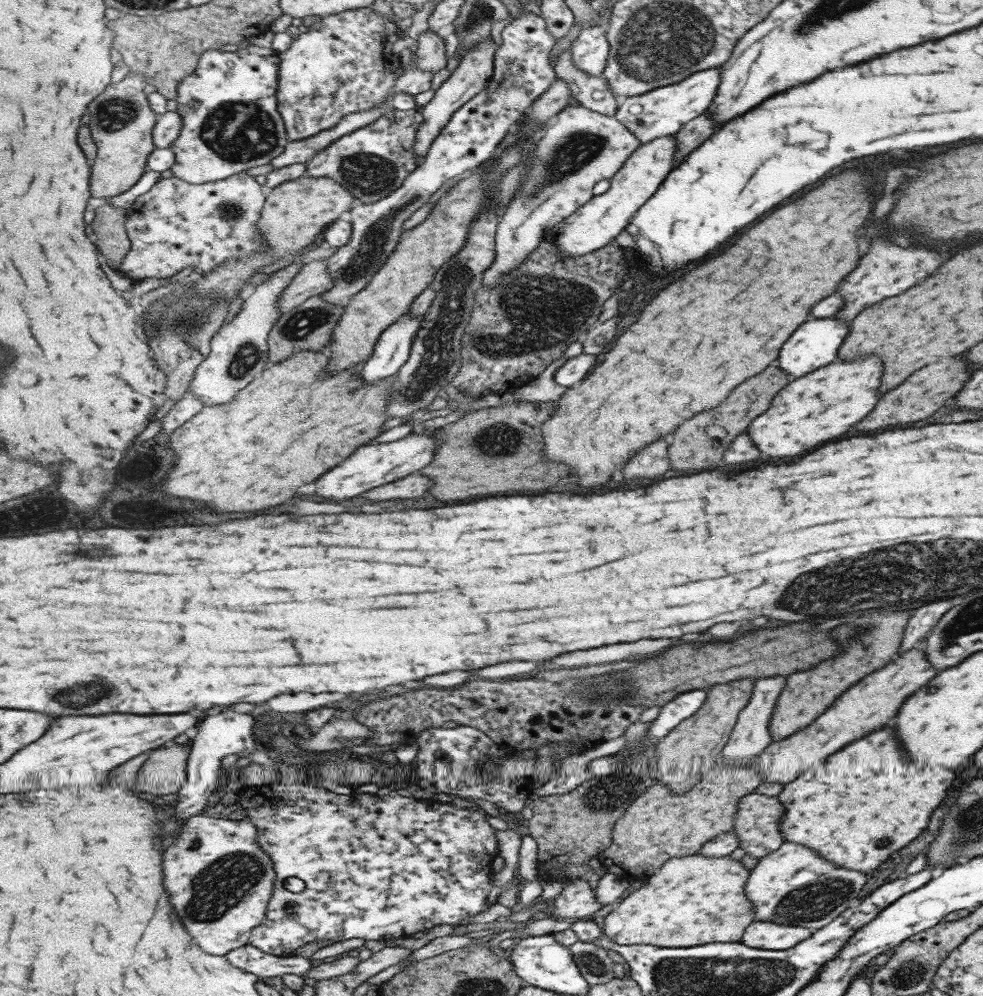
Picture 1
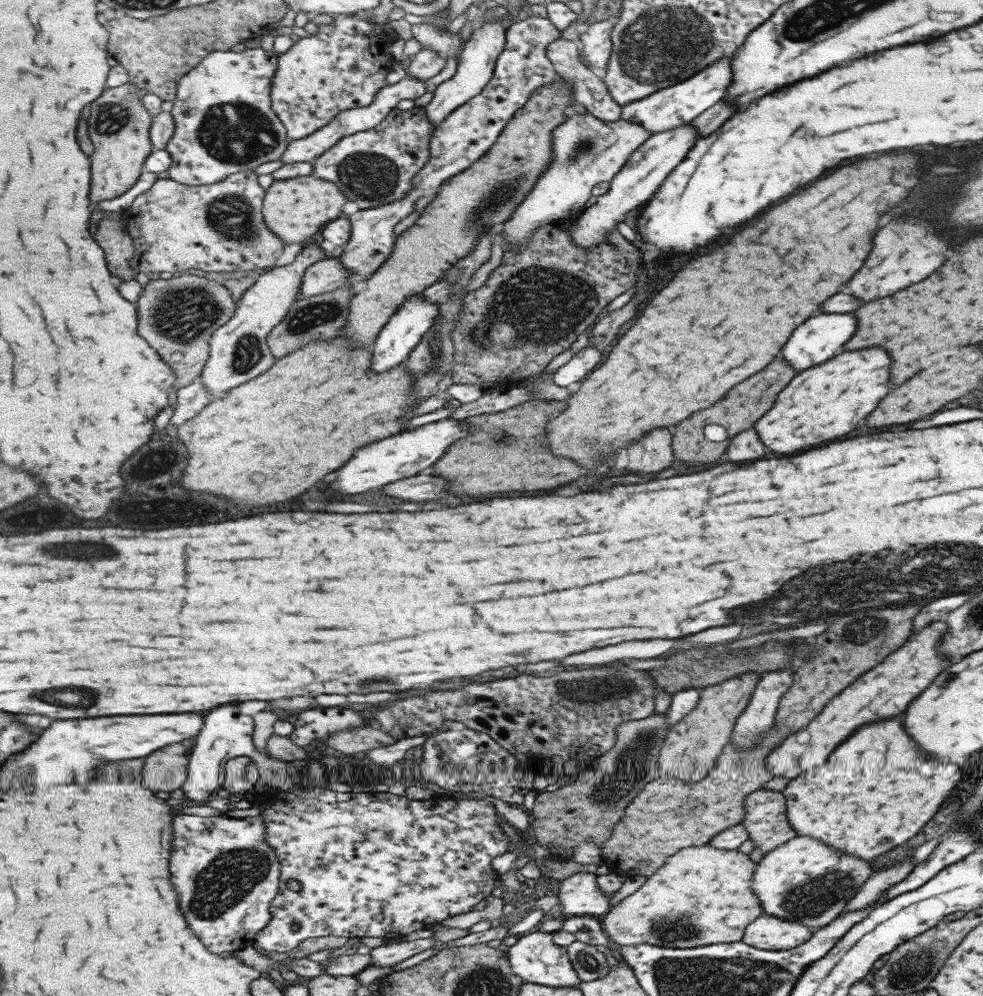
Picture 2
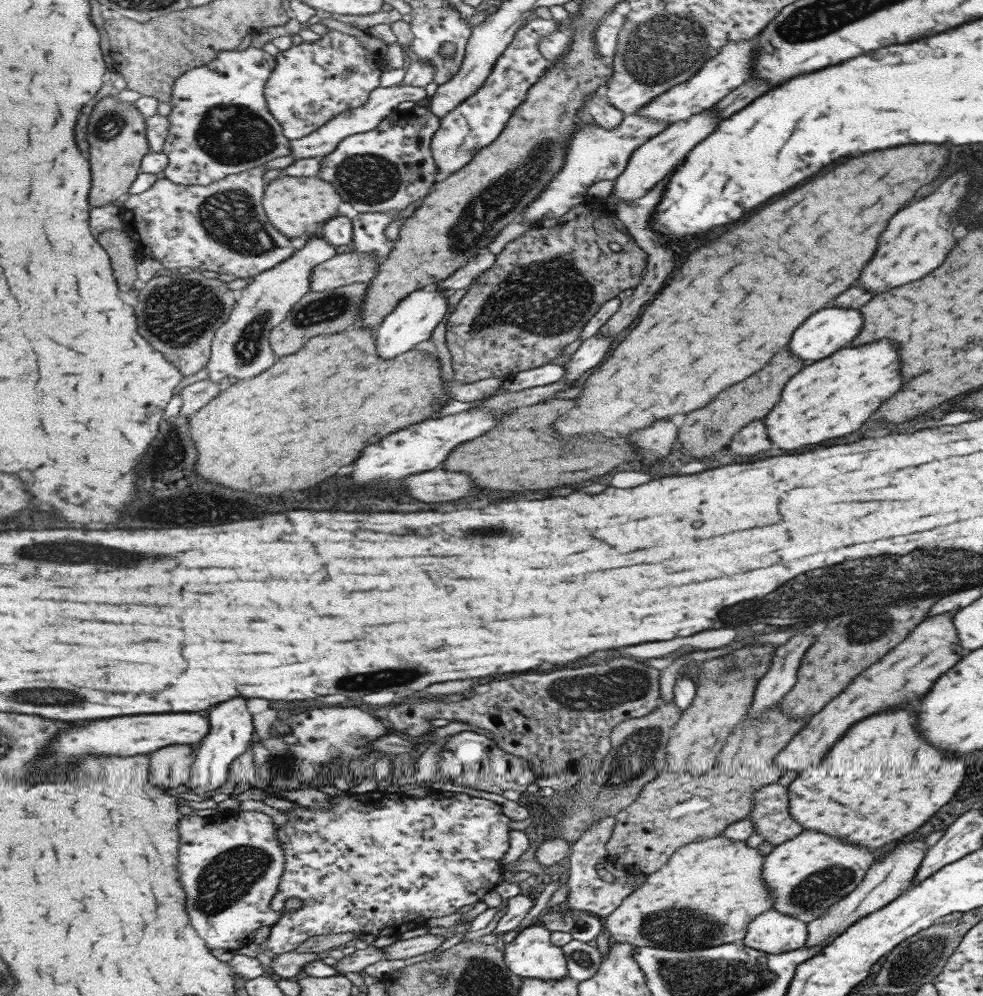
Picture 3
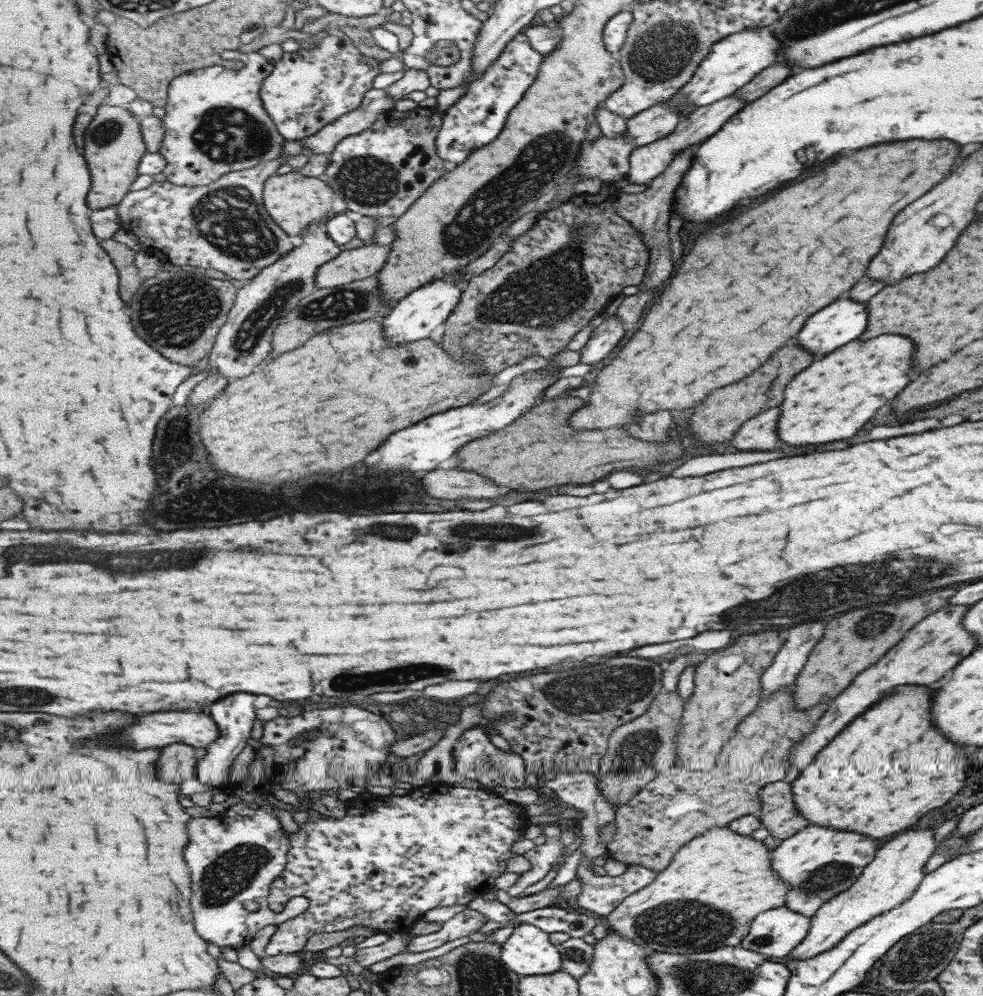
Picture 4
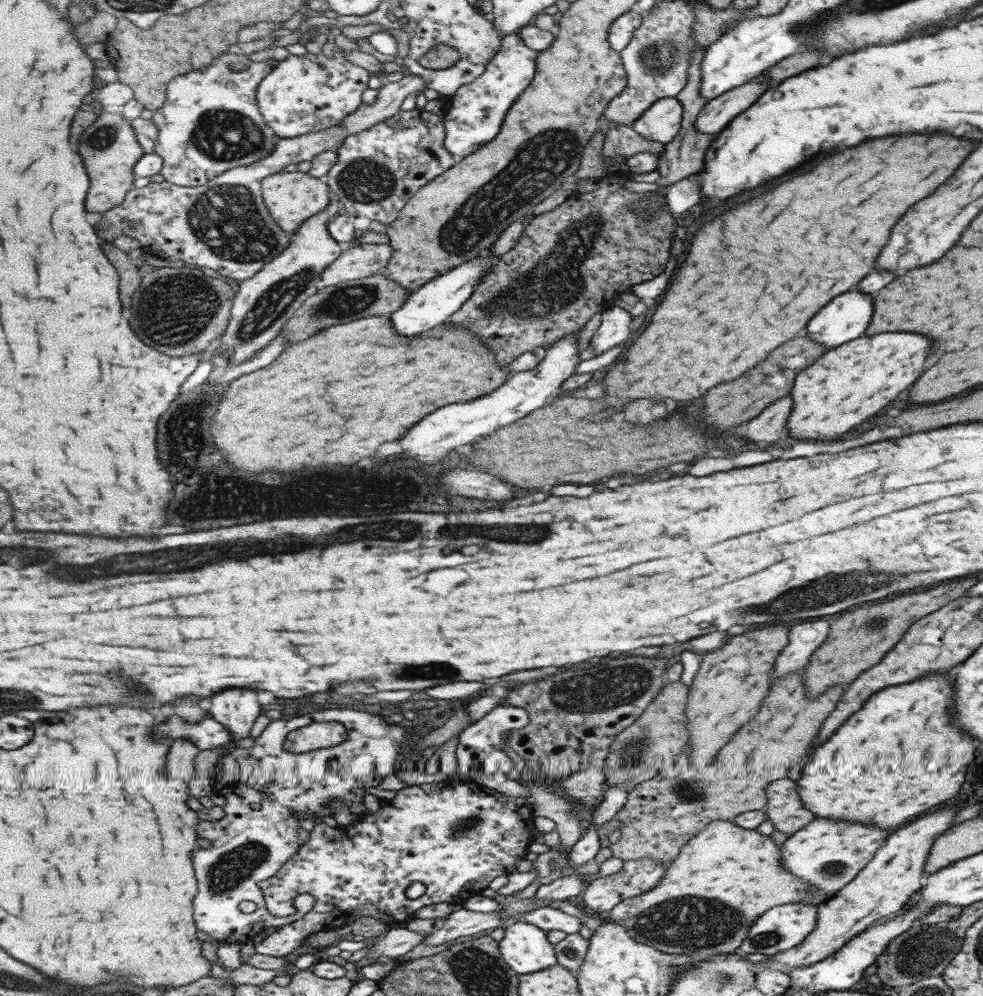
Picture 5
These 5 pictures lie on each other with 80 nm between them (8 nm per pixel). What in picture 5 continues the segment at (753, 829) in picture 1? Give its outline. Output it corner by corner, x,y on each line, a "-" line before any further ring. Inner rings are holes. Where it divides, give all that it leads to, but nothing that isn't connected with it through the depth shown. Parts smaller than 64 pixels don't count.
787,777
774,780
765,788
765,796
767,802
763,808
764,813
766,819
775,826
775,830
793,834
813,820
813,814
803,808
796,789
796,781

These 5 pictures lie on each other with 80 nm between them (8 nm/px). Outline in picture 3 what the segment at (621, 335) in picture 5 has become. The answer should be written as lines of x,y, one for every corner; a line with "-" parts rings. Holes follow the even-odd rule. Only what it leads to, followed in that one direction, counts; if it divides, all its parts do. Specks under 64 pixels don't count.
595,334
589,337
564,365
566,372
561,379
574,382
587,370
599,366
607,358
607,348
611,346
611,342
613,338
607,335

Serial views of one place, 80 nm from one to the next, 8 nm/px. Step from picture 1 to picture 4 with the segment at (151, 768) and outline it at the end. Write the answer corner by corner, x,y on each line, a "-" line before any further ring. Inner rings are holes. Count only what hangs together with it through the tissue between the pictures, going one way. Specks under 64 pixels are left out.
176,743
165,747
158,764
158,773
163,780
171,780
172,783
181,783
196,777
197,750
195,747
182,746

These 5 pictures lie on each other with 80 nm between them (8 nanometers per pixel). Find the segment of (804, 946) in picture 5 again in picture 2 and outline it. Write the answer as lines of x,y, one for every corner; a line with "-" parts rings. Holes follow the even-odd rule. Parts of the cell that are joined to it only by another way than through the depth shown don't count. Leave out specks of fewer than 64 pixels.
913,854
906,856
902,861
895,861
889,868
873,871
867,880
856,890
856,893
843,905
838,912
841,916
844,912
852,910
863,910
878,902
882,894
896,882
901,882
914,867

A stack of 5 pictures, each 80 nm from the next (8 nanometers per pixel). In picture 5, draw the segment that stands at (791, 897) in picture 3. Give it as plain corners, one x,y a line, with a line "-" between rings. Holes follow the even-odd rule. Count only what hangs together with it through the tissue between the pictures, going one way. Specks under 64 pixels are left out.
811,820
799,832
789,836
785,840
785,846
781,844
781,864
783,864
783,868
789,870
791,874
799,876
804,883
809,883
812,888
812,894
808,898
795,903
813,906
837,892
873,858
877,848
885,842
885,838
887,838
887,832
877,830
875,826
851,824
851,822
843,822
843,820

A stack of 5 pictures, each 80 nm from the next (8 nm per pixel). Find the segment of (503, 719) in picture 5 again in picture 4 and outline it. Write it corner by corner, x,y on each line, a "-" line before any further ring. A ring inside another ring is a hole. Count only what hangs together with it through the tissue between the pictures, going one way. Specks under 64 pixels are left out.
483,722
475,727
466,730
461,739
453,749
453,756
456,762
456,771
468,779
481,780
483,788
489,788
494,784
510,788
521,788
525,784
525,763
513,753
504,753
501,748
497,748
489,734
496,732

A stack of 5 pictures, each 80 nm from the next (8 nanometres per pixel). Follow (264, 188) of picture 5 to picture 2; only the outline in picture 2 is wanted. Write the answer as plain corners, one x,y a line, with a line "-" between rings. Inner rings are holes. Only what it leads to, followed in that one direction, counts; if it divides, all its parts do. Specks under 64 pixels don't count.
315,175
279,180
267,189
265,200
265,218
271,230
277,236
283,236
289,244
299,242
309,244
319,239
327,223
338,219
343,214
343,206
348,198
338,184
323,180

